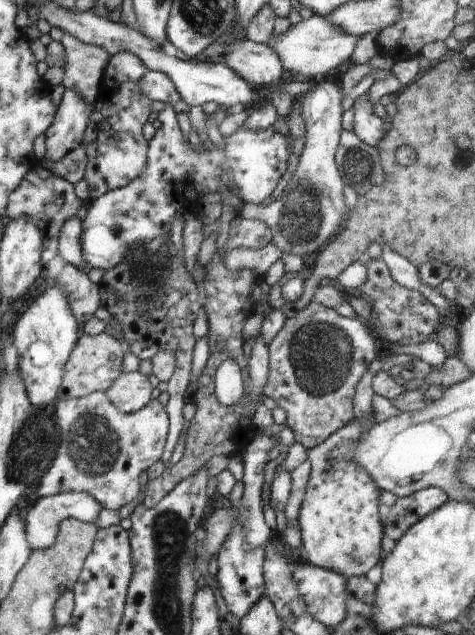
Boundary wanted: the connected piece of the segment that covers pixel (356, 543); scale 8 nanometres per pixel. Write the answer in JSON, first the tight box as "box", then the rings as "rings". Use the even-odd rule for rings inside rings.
{"box":[297,417,384,578],"rings":[[[354,417],[346,426],[331,433],[322,443],[306,450],[311,472],[297,519],[303,545],[301,552],[306,555],[307,561],[313,566],[338,572],[346,578],[366,576],[381,560],[380,541],[384,535],[384,509],[380,503],[379,489],[368,472],[353,461],[353,447],[359,440],[364,425],[361,419]]]}

